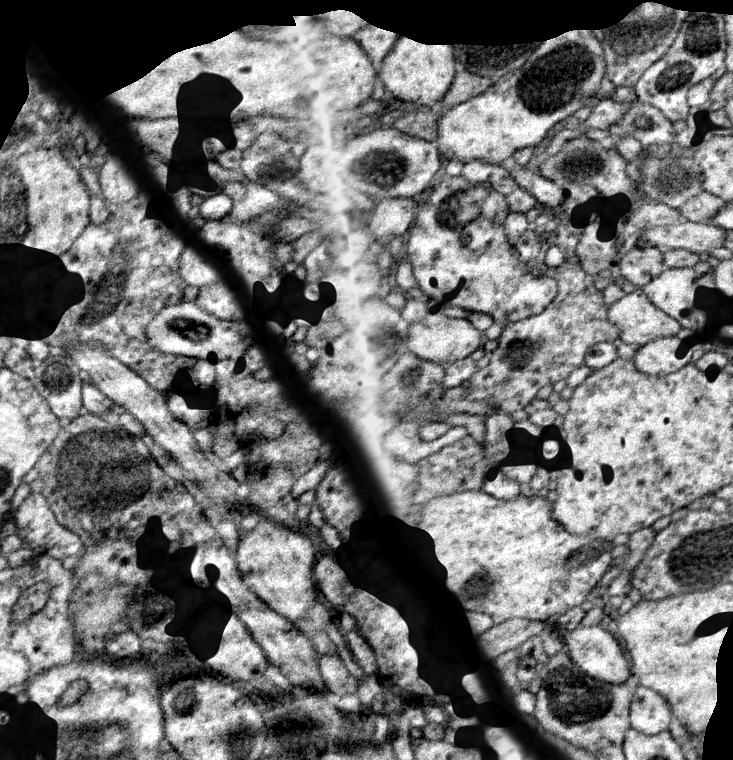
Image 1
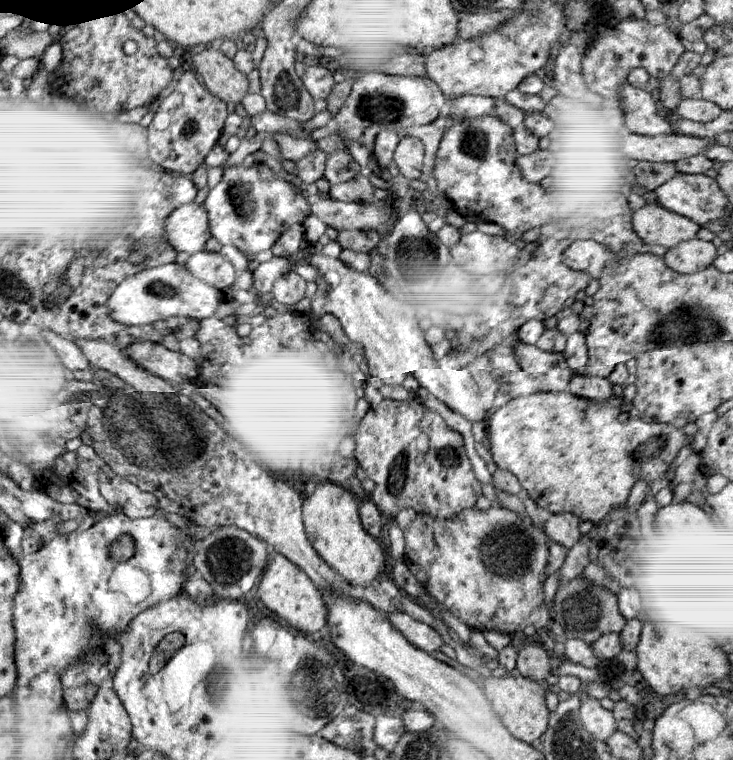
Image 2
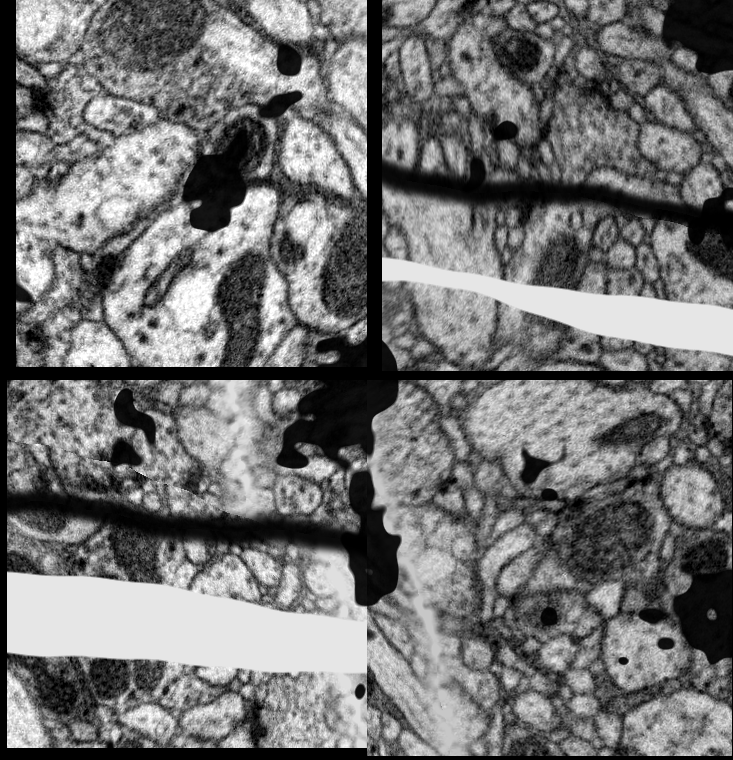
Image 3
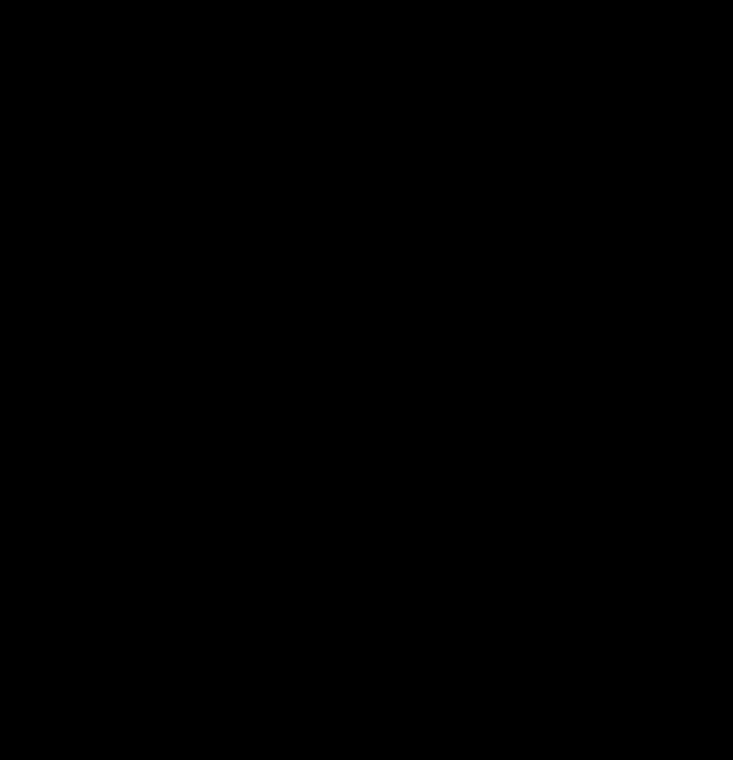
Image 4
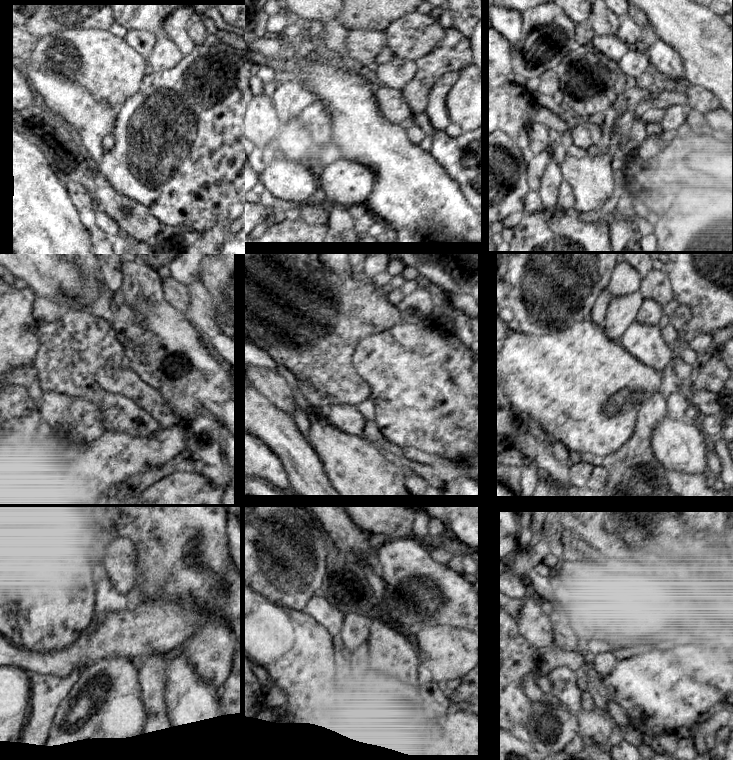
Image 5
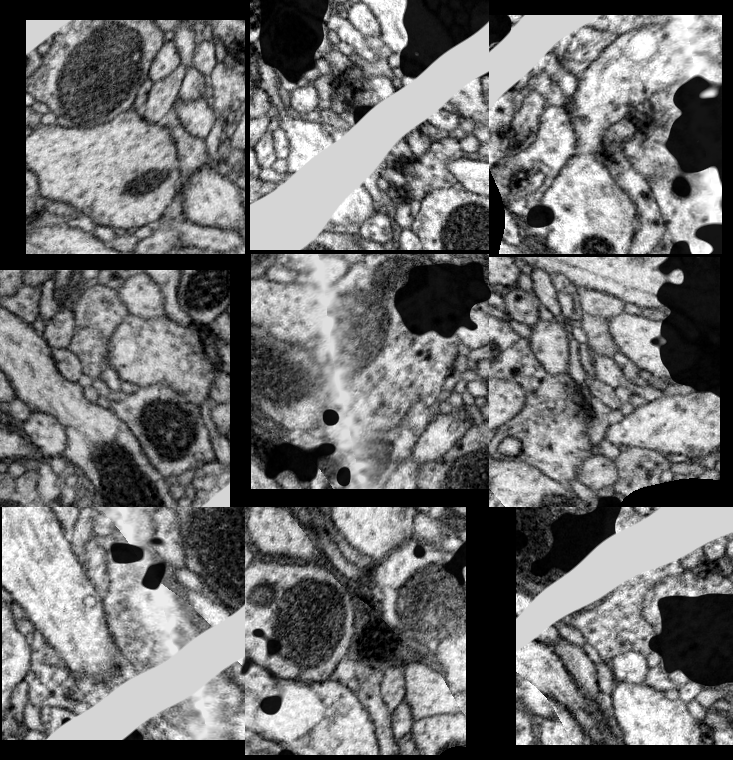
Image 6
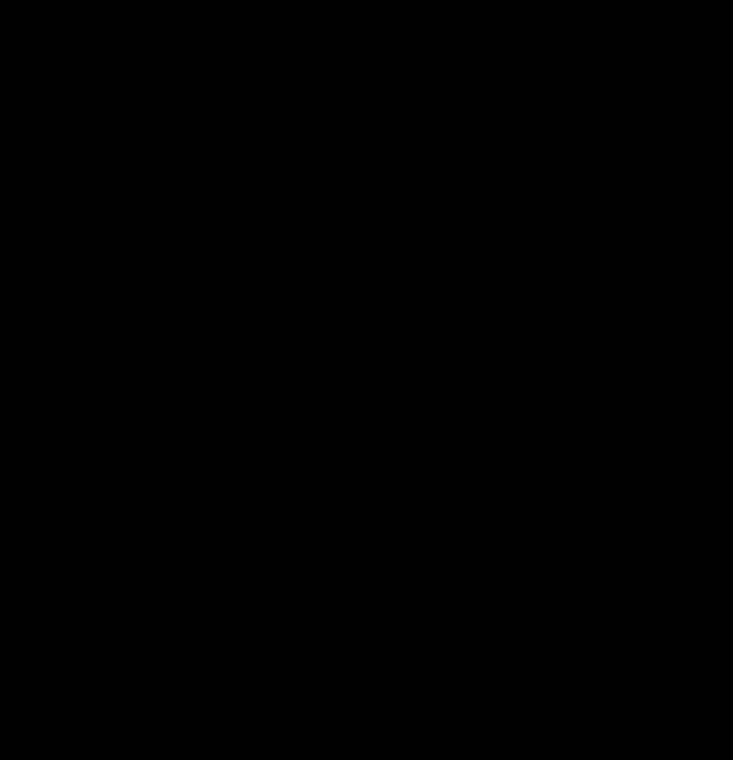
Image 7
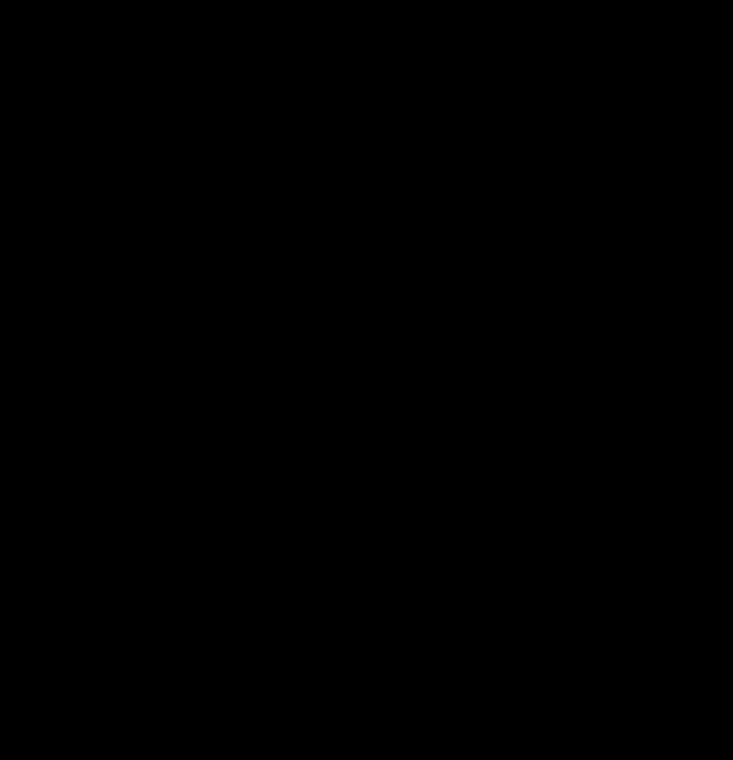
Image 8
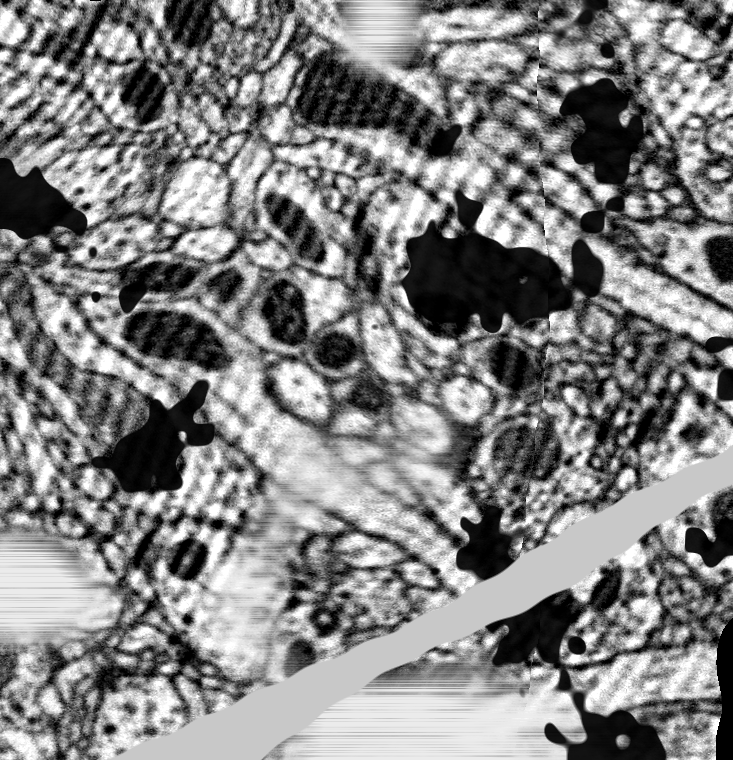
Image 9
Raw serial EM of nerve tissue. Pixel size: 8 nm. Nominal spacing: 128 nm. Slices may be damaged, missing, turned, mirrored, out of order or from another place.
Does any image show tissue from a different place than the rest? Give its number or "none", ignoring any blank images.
9

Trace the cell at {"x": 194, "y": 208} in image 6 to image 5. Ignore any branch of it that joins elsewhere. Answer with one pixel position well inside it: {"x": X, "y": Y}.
{"x": 678, "y": 445}

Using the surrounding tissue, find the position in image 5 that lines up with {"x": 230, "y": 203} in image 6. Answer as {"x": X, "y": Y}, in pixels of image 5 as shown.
{"x": 683, "y": 438}

